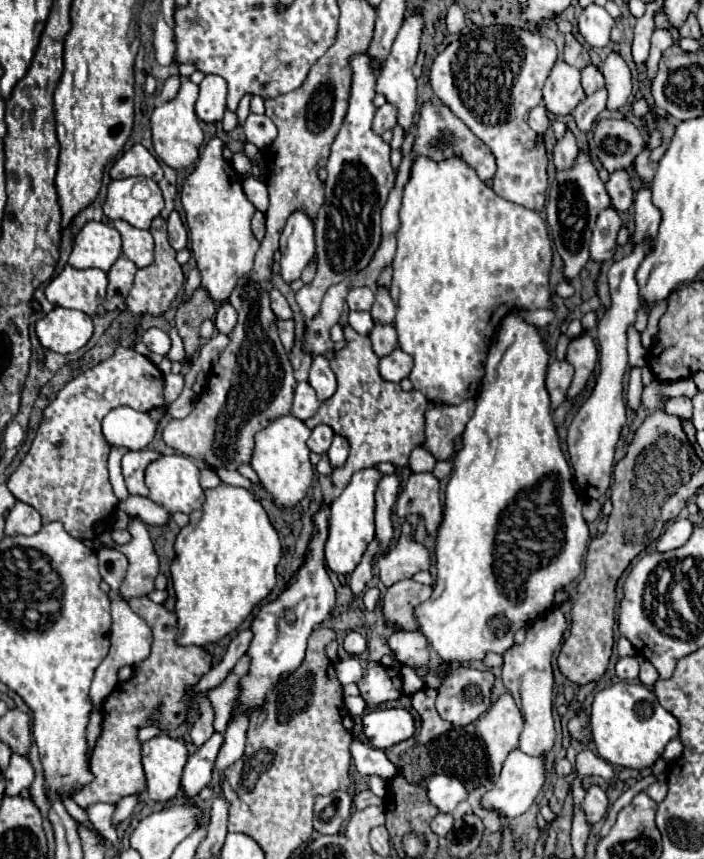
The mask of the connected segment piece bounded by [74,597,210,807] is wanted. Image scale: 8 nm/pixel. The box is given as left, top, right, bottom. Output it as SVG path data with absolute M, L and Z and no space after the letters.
M134 597L128 601L130 609L140 615L148 627L154 633L152 641L152 653L146 661L134 667L134 677L126 683L120 683L116 691L110 693L110 697L102 705L102 733L96 741L92 759L90 759L90 771L94 775L94 781L84 785L80 791L74 793L74 801L78 805L92 805L92 803L110 803L116 805L126 795L140 795L146 791L146 779L144 769L140 763L142 755L142 743L138 739L138 731L146 727L156 709L160 727L164 731L176 729L180 723L184 723L186 707L192 703L190 689L200 681L202 675L210 669L210 655L200 647L178 647L176 637L176 615L166 611L162 605L150 601L148 597Z

